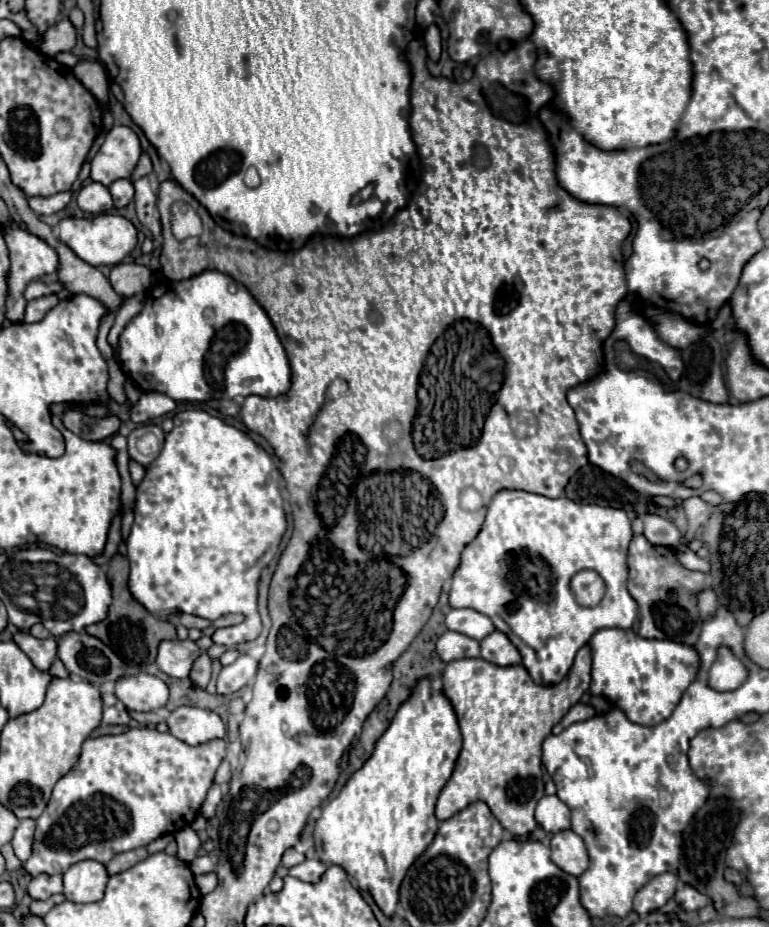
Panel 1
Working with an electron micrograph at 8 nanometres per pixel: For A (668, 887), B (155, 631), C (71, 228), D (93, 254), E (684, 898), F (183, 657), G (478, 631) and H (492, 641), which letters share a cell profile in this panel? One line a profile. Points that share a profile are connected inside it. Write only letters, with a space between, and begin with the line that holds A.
A
B
C D
E
F
G
H

